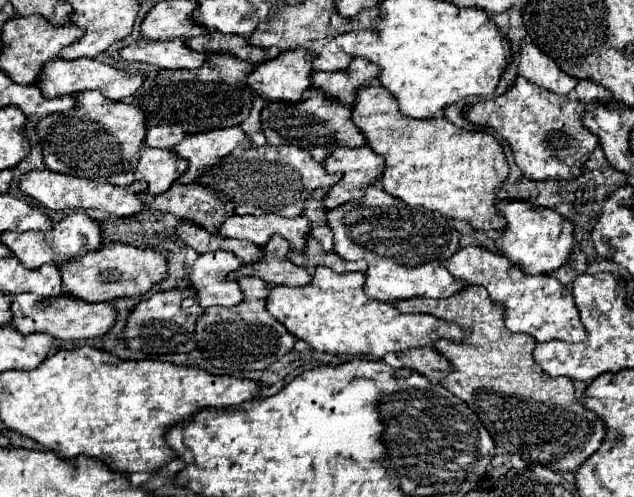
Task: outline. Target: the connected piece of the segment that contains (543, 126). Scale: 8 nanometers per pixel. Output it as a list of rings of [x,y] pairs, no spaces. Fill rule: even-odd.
[[[518,77],[516,85],[508,93],[486,103],[472,105],[466,119],[476,125],[492,127],[500,137],[504,137],[516,155],[516,165],[526,177],[534,181],[574,179],[582,173],[598,145],[598,137],[586,131],[582,113],[586,111],[586,105],[600,101],[610,103],[612,93],[594,81],[580,81],[578,89],[572,89],[568,95],[556,95],[524,77]]]

